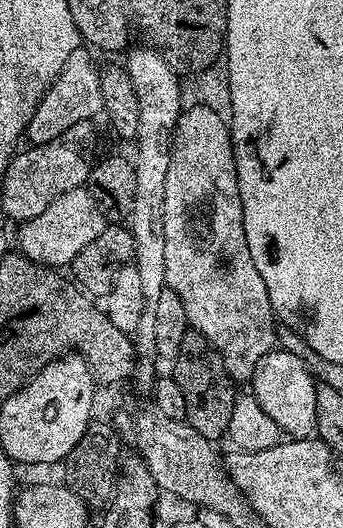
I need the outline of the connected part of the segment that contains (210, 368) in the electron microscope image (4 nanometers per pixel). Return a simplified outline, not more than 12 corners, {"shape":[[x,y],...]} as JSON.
{"shape":[[187,330],[172,361],[185,422],[218,441],[236,392],[218,351]]}

